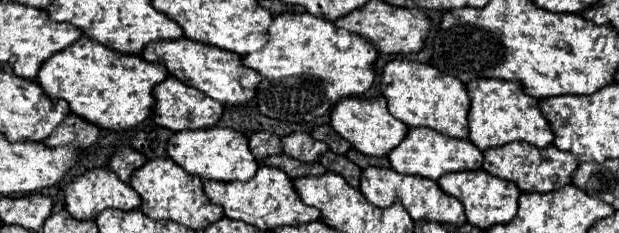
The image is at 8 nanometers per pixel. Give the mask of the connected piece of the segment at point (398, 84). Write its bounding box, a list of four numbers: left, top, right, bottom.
[381,60,469,138]

